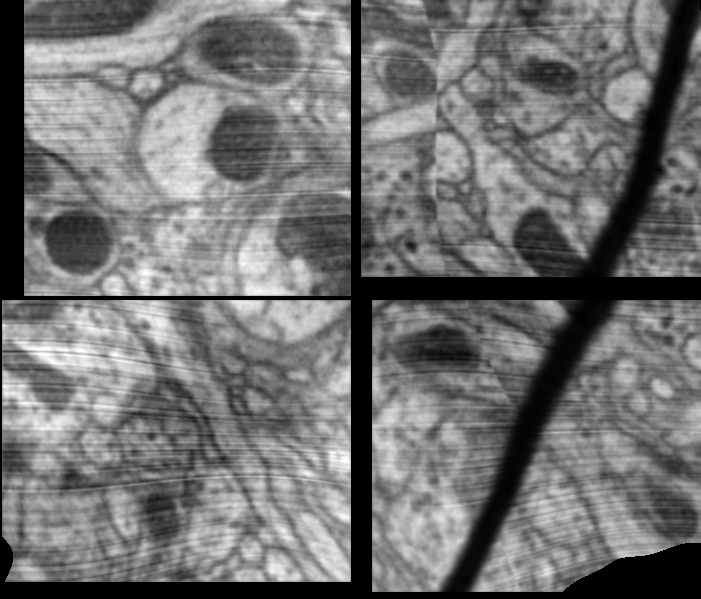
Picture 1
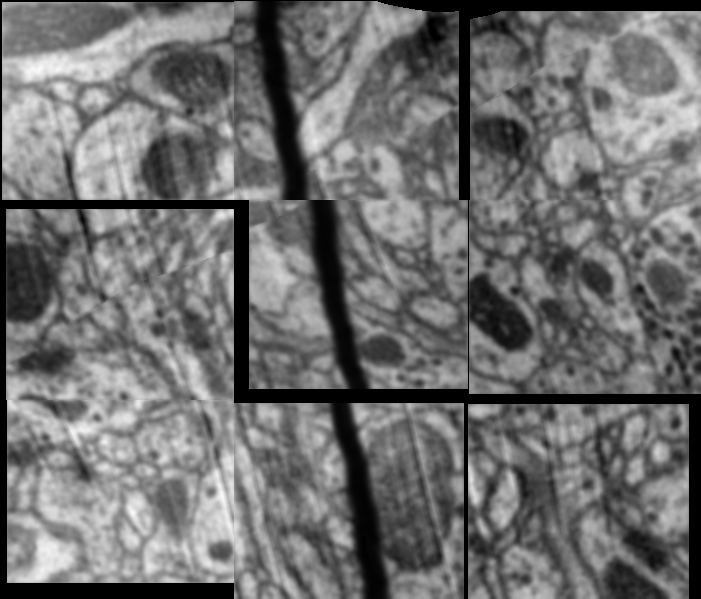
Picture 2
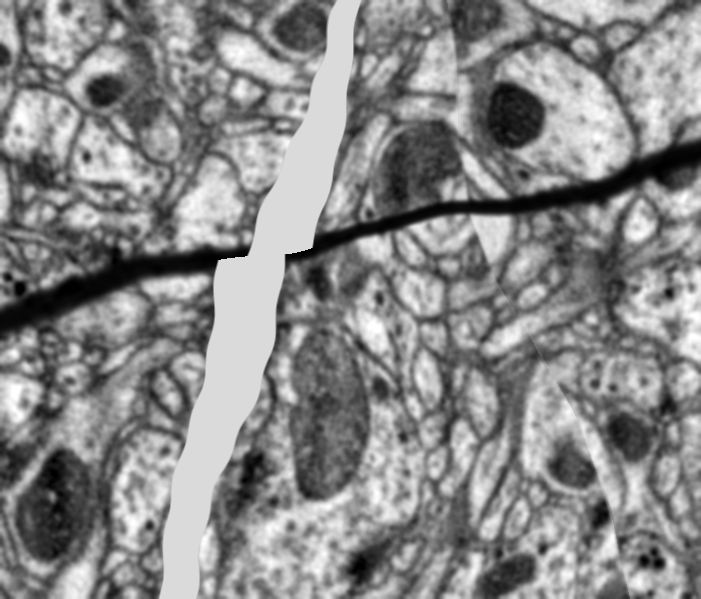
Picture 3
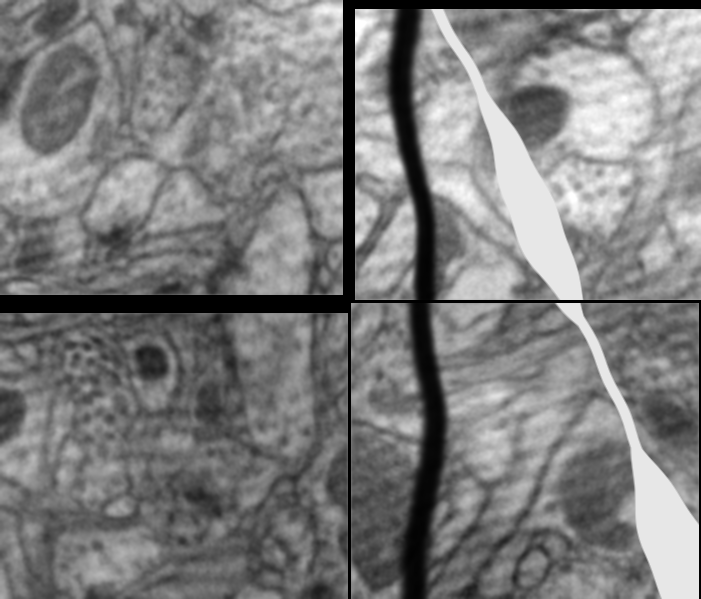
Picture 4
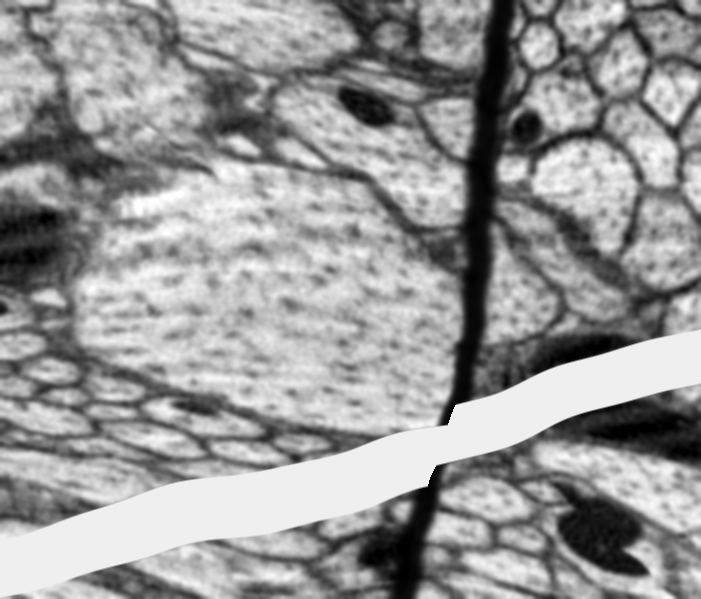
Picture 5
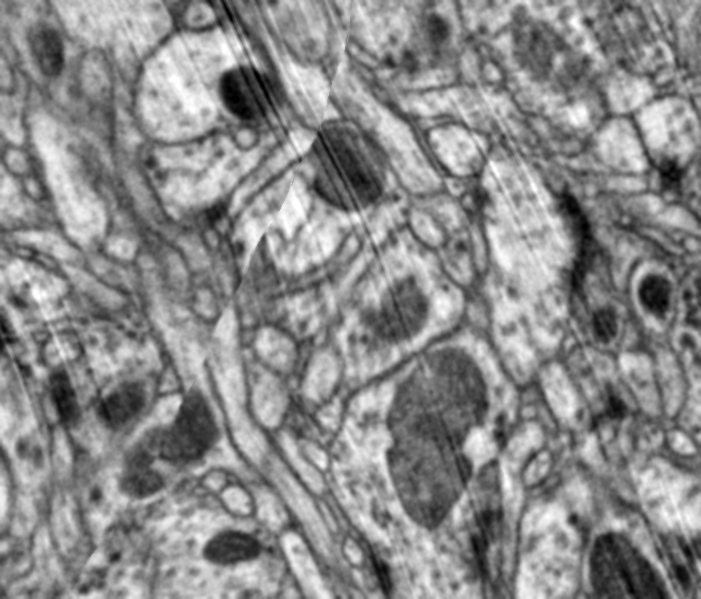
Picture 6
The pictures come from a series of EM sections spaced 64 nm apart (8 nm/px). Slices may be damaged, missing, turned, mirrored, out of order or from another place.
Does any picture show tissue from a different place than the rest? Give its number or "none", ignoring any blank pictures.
5

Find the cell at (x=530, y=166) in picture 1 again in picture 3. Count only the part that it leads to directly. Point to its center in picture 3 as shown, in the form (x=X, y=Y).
(x=136, y=226)

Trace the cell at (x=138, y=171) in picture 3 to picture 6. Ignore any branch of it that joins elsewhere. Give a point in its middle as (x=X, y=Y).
(x=618, y=144)

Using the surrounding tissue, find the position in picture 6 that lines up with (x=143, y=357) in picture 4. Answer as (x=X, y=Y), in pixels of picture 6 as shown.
(x=660, y=287)

